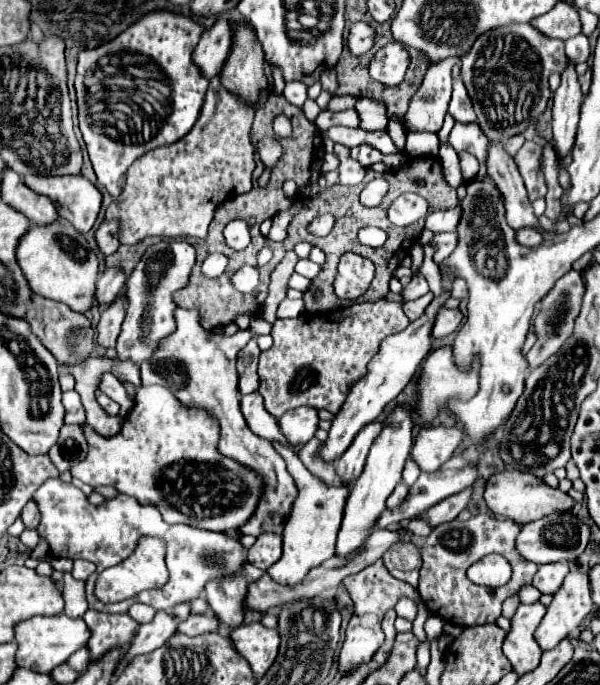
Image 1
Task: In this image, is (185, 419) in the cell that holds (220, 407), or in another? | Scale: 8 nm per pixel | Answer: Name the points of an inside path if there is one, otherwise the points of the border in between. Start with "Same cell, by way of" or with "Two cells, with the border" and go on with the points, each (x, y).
Two cells, with the border (163, 387), (172, 392), (182, 403), (182, 406), (185, 406), (187, 409), (197, 408), (198, 410), (205, 410), (215, 417), (219, 426), (217, 450)

